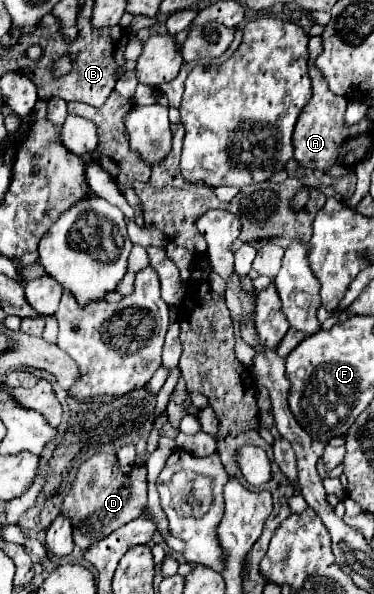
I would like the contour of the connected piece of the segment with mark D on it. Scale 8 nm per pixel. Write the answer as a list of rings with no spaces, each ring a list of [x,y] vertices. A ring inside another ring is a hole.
[[[96,454],[88,458],[80,470],[72,488],[64,500],[62,512],[72,518],[76,544],[86,550],[90,544],[106,538],[110,532],[118,530],[126,522],[142,516],[146,506],[146,470],[138,466],[120,466],[112,454]]]

